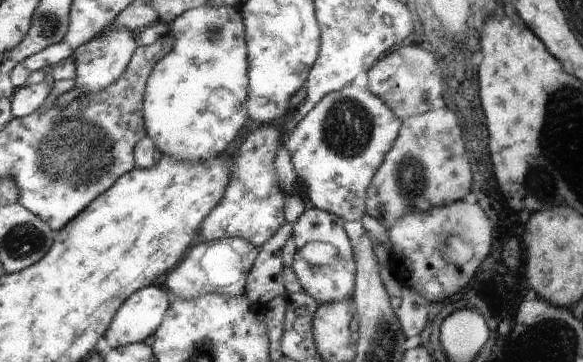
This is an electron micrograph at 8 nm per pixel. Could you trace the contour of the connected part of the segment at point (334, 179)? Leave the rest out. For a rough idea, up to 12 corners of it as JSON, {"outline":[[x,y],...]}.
{"outline":[[371,89],[325,97],[282,146],[314,208],[360,221],[401,120]]}

